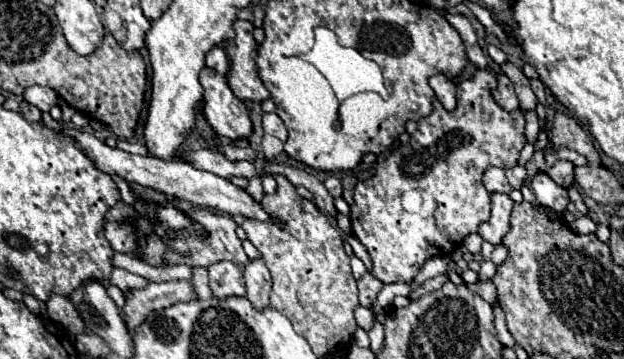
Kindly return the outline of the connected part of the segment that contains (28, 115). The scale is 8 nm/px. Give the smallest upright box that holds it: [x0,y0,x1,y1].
[21,102,41,122]

